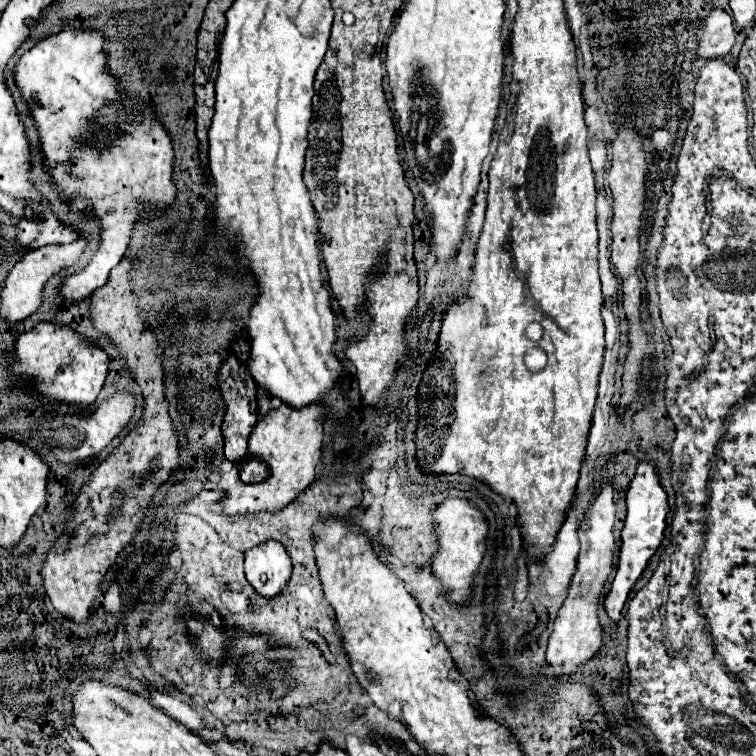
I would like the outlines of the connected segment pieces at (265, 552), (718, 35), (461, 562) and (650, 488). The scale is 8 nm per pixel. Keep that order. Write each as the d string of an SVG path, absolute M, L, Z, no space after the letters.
M267 540L245 552L245 576L261 596L279 594L291 576L291 560L283 544Z
M711 10L705 22L703 38L697 48L697 56L701 58L723 58L735 44L735 28L733 20L723 10Z
M445 498L439 502L431 516L435 520L435 536L437 536L437 550L431 556L431 568L433 574L441 580L445 592L443 596L457 604L457 606L469 606L469 600L473 596L473 576L479 570L479 564L487 550L487 518L465 498Z
M641 462L637 466L637 474L633 478L633 482L629 484L627 490L627 518L625 518L625 526L621 532L621 552L619 552L619 564L617 564L617 574L615 580L611 584L609 594L605 596L605 610L609 614L611 620L619 620L621 618L621 610L627 602L627 596L633 588L633 584L637 582L637 578L643 574L649 558L657 552L661 540L663 540L663 532L665 532L665 520L669 514L669 504L667 504L667 492L661 486L659 480L659 472L657 466L653 462Z

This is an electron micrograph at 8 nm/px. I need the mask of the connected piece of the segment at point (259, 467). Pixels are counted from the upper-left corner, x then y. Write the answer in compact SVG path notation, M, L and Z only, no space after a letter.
M249 460L249 462L245 462L239 472L241 472L241 480L243 480L243 482L257 482L257 480L261 482L261 480L265 480L265 476L267 476L265 464L259 462L259 460Z

